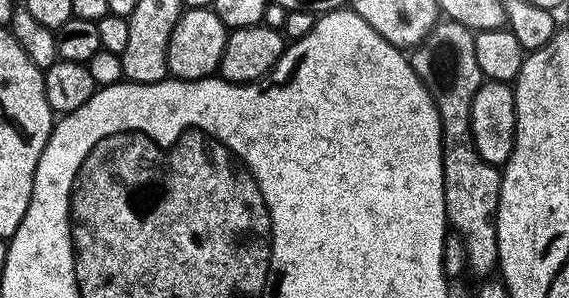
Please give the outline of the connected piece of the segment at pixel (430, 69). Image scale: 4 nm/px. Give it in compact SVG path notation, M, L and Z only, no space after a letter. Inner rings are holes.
M440 19L438 24L429 30L429 34L420 44L416 44L410 53L411 69L419 75L419 80L427 88L428 94L435 98L437 114L443 127L443 177L445 178L445 202L447 203L447 219L450 227L464 240L467 251L466 267L478 278L487 278L496 271L499 263L497 254L497 234L495 233L495 215L499 209L499 195L503 181L500 169L494 164L487 164L485 158L475 149L471 142L471 115L473 114L473 98L477 90L485 82L481 66L477 66L477 53L473 50L475 32L460 22Z

